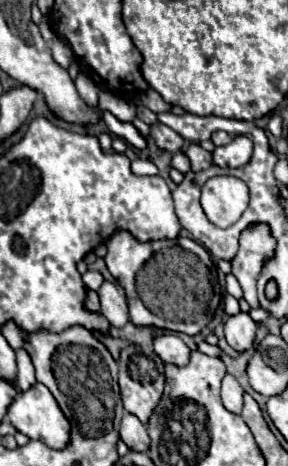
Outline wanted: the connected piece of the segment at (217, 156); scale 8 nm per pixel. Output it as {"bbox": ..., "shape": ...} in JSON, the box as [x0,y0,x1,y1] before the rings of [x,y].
{"bbox":[214,134,252,168],"shape":[[[244,134],[236,136],[230,144],[218,146],[214,152],[214,164],[220,168],[240,168],[252,156],[252,140]]]}

